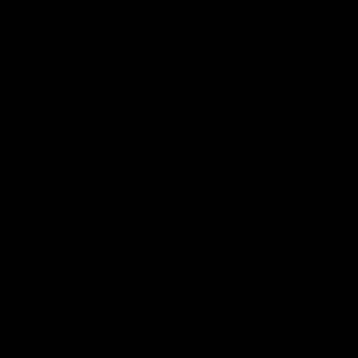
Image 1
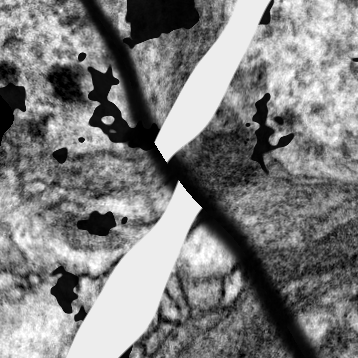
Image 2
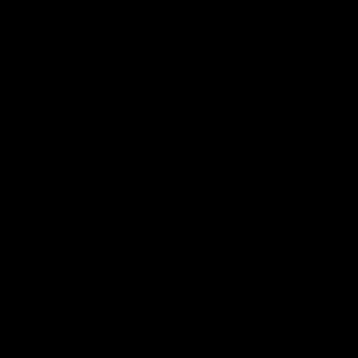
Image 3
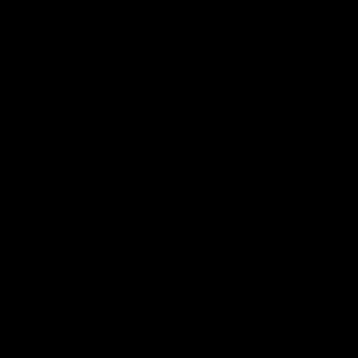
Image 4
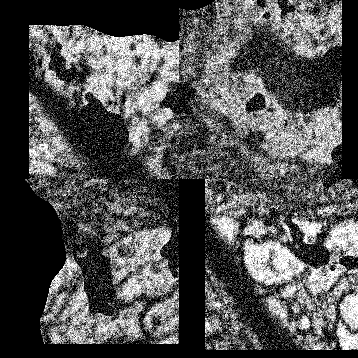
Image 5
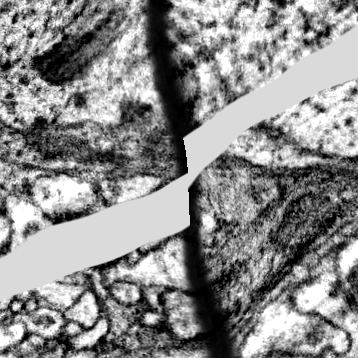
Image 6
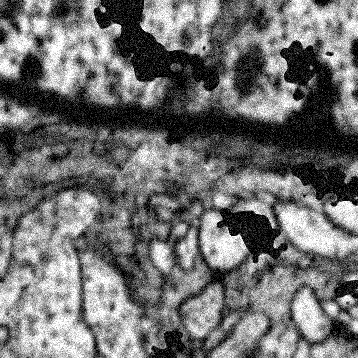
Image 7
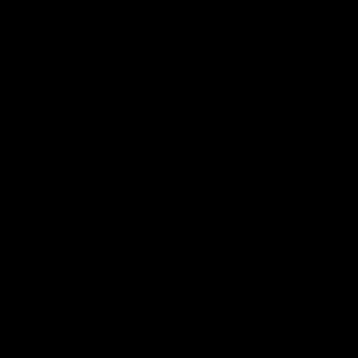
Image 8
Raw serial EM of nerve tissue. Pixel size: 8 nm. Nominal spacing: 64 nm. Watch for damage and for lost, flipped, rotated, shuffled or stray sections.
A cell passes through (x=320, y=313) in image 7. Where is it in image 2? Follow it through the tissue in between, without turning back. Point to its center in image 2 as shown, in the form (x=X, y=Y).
(x=90, y=293)

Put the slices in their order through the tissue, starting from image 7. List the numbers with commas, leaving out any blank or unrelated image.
7, 5, 6, 2

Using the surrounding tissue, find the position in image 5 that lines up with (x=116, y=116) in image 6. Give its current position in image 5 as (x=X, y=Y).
(x=265, y=146)

